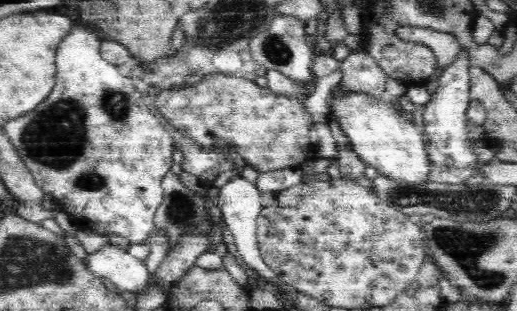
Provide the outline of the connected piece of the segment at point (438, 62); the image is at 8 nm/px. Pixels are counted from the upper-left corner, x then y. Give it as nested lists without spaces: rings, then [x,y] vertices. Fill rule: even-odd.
[[[403,28],[399,30],[401,38],[416,39],[427,42],[433,49],[435,60],[433,62],[433,76],[445,72],[456,60],[464,49],[459,41],[451,34],[437,32],[431,29]]]

